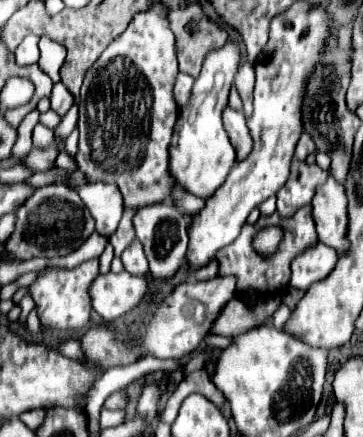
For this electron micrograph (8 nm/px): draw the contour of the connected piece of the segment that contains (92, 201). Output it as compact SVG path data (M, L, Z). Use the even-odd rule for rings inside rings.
M78 170L72 176L72 184L76 186L76 192L84 200L84 204L90 208L90 214L96 220L96 230L104 236L112 236L124 212L122 194L116 184L88 182Z

